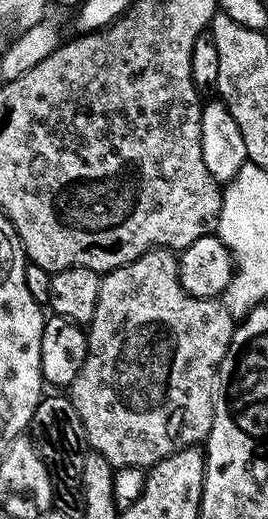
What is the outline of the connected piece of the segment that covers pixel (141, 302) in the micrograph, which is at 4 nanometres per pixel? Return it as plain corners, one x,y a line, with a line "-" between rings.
166,249
146,251
144,255
137,257
137,261
129,261
117,269
106,272
101,278
101,289
97,293
97,313
93,313
93,321
89,324
87,331
85,365
81,365
81,373
77,373
77,377
71,382
69,388
69,398
71,404
77,409
79,424
85,429
88,448
101,453
101,457
108,459
111,466
116,469
120,467
150,469
173,453
202,444
206,440
207,434
211,432
219,366
229,349
229,341
233,337
236,326
236,320
228,311
226,303
218,298
198,299
185,293
179,280
179,261
174,251

